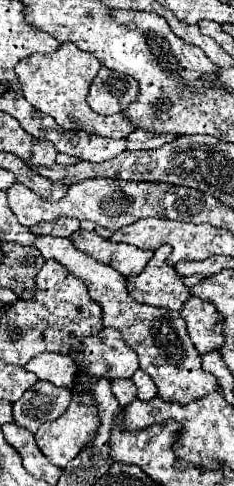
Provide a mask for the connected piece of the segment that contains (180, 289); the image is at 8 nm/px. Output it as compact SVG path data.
M161 245L143 273L139 273L135 279L127 279L127 291L135 301L181 311L183 303L191 297L191 289L183 283L183 277L167 263L171 251L171 245Z

